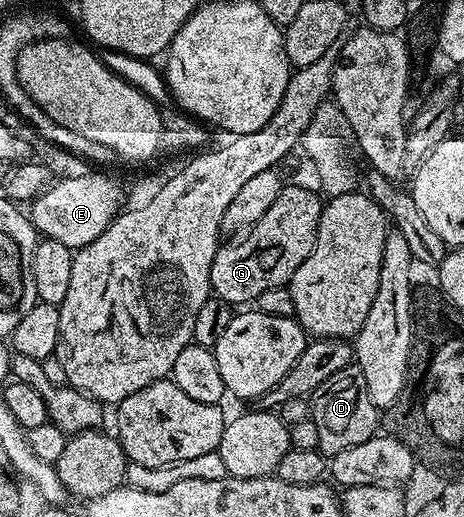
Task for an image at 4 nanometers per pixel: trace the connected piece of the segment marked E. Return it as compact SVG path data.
M87 170L84 176L59 179L29 204L29 215L40 237L61 242L61 246L78 250L89 246L114 222L125 204L125 188L103 170Z

